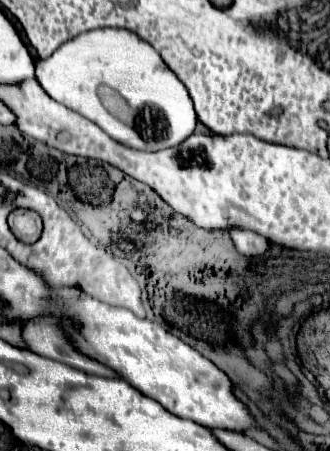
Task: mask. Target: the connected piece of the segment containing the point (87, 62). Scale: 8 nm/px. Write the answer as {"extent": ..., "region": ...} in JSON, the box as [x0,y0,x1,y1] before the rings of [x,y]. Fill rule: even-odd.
{"extent":[35,28,197,152],"region":[[[99,28],[75,36],[49,58],[37,60],[35,74],[45,92],[69,110],[89,118],[113,140],[133,150],[157,152],[173,148],[189,138],[197,114],[187,88],[161,60],[155,48],[135,32],[123,28]],[[101,86],[121,96],[117,106],[103,104]],[[123,106],[129,108],[123,108]]]}

